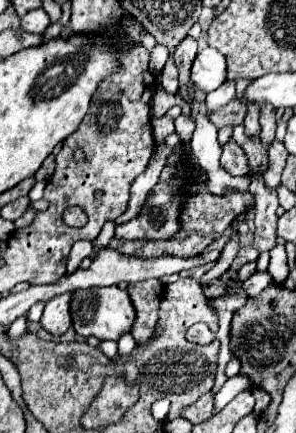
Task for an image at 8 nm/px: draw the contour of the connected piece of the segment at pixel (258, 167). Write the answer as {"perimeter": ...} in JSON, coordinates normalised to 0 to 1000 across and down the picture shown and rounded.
{"perimeter":[[[804,289],[804,293],[791,293],[784,321],[824,344],[824,353],[838,363],[838,381],[845,381],[838,409],[885,404],[905,390],[905,358],[899,358],[892,335],[878,330],[878,316],[872,312],[865,316],[831,316],[824,312],[824,293]]]}

